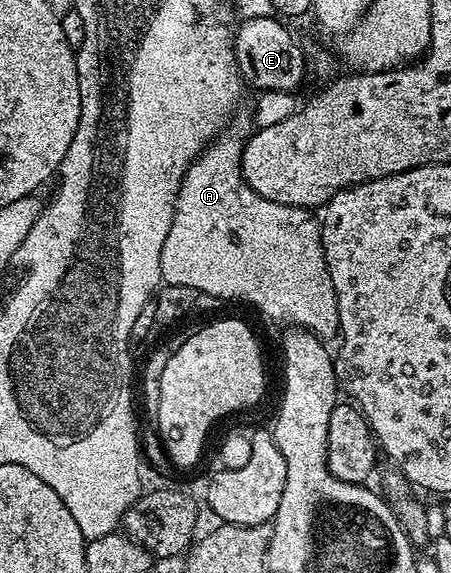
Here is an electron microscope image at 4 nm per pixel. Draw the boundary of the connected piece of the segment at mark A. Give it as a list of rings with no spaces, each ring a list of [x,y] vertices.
[[[239,116],[205,145],[205,149],[195,157],[186,170],[185,177],[181,180],[181,189],[175,201],[171,230],[167,230],[167,242],[163,242],[161,279],[166,285],[174,284],[175,286],[193,287],[199,294],[205,295],[206,292],[207,295],[218,296],[221,300],[242,300],[245,304],[254,304],[263,315],[270,316],[273,320],[282,320],[283,323],[289,324],[285,326],[292,326],[297,330],[314,332],[316,336],[322,338],[336,337],[341,326],[339,322],[339,306],[335,298],[335,286],[331,282],[331,274],[327,270],[327,262],[323,254],[321,226],[318,217],[308,208],[296,208],[295,206],[287,206],[283,202],[271,202],[267,198],[255,194],[255,190],[251,190],[251,186],[247,186],[247,182],[241,173],[241,155],[245,149],[246,133],[250,131],[250,128],[248,118]]]

